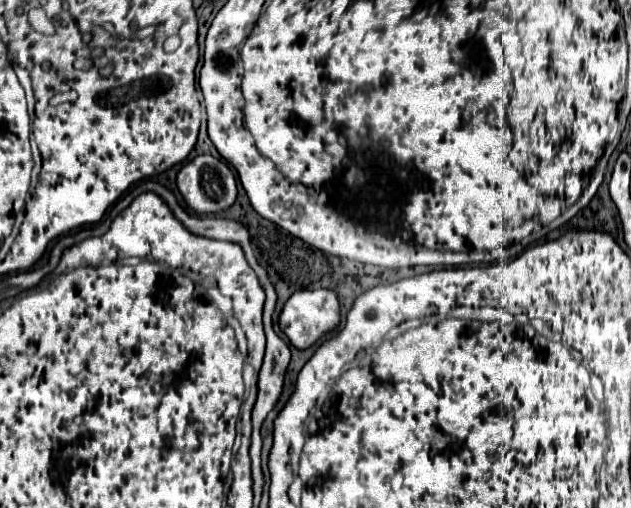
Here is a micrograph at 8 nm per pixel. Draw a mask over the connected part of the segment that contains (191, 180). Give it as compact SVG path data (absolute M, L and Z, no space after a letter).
M200 154L194 160L190 160L188 164L184 164L182 170L178 172L176 184L178 184L178 190L180 190L186 206L190 210L194 210L196 214L218 214L218 212L224 212L224 210L234 206L236 196L238 196L234 172L230 170L230 166L224 160L214 158L210 154Z

